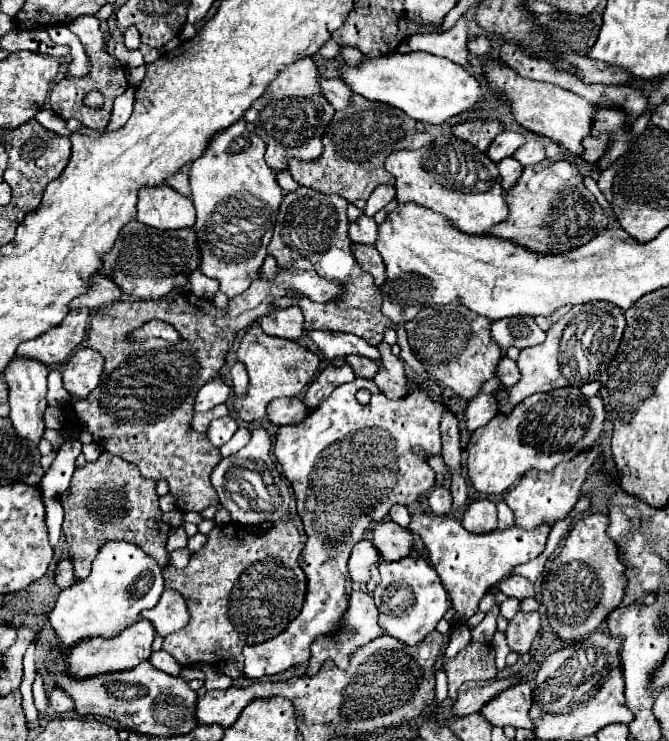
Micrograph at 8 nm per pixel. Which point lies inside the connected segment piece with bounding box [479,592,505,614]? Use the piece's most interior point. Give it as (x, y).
(490, 600)

